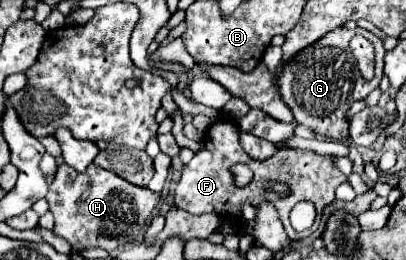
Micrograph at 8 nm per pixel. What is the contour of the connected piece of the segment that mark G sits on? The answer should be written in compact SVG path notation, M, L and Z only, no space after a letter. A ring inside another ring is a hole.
M339 27L335 31L329 31L317 43L311 43L309 47L301 49L297 55L293 55L279 71L279 97L281 101L291 109L295 123L307 125L319 135L331 137L331 139L349 139L349 121L347 111L357 99L365 99L381 81L383 75L383 41L369 33L367 29L345 29ZM353 35L367 37L375 47L375 75L371 81L363 79L357 61L351 53L349 41Z

